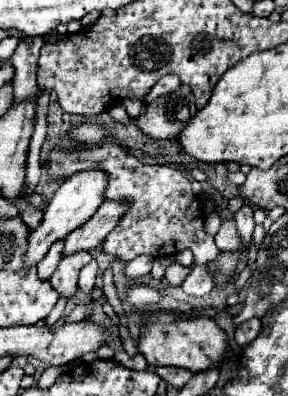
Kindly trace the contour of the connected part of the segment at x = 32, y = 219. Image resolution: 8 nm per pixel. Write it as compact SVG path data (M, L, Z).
M18 197L18 203L16 203L16 207L18 207L18 209L22 209L24 223L26 223L30 229L32 229L32 227L36 227L36 225L40 223L40 219L42 219L42 211L34 209L32 205L26 205L24 197Z

